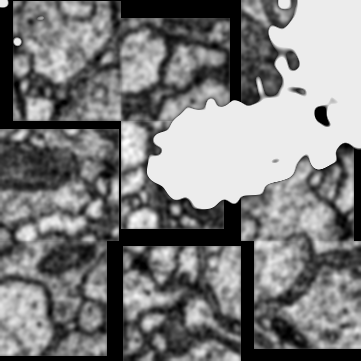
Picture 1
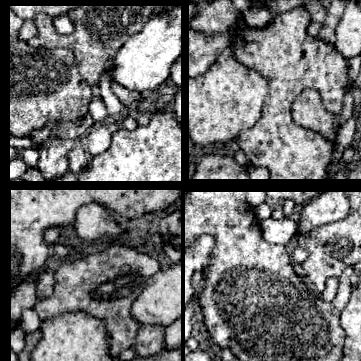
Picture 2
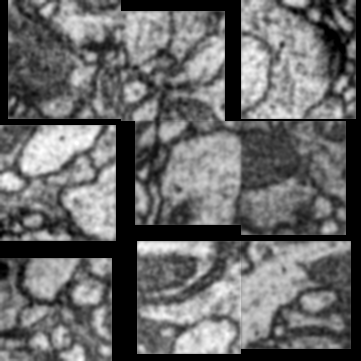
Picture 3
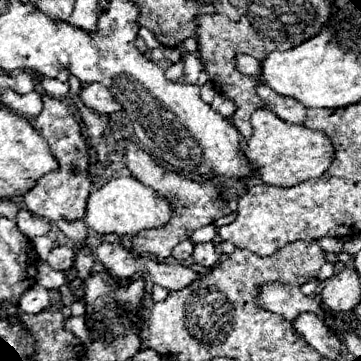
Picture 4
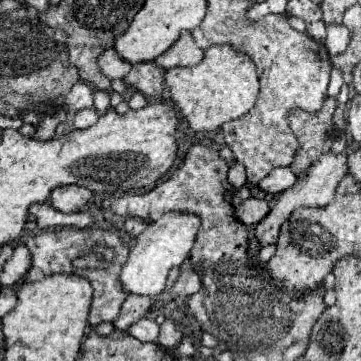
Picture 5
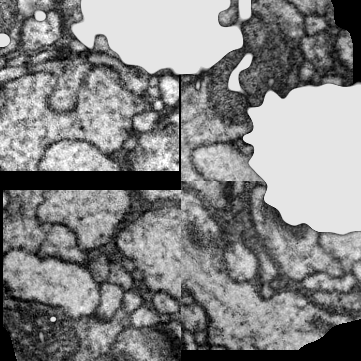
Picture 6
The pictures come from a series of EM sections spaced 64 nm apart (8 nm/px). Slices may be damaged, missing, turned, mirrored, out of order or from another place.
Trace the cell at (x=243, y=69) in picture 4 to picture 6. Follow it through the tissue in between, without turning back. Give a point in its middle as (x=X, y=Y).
(x=112, y=296)

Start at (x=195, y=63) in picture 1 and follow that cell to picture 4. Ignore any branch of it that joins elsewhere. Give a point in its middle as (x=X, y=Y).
(x=288, y=110)

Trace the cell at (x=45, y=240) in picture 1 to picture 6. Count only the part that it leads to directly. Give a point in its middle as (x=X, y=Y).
(x=194, y=317)

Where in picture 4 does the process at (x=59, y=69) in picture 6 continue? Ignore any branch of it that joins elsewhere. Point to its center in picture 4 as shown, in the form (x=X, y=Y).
(x=217, y=317)

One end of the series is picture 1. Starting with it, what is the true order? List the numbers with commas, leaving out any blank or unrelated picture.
1, 2, 6, 5, 3, 4

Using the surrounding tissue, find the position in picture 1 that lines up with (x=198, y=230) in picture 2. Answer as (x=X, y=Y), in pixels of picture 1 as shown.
(x=317, y=323)

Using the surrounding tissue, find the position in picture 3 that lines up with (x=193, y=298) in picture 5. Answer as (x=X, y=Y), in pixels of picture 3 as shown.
(x=83, y=309)

